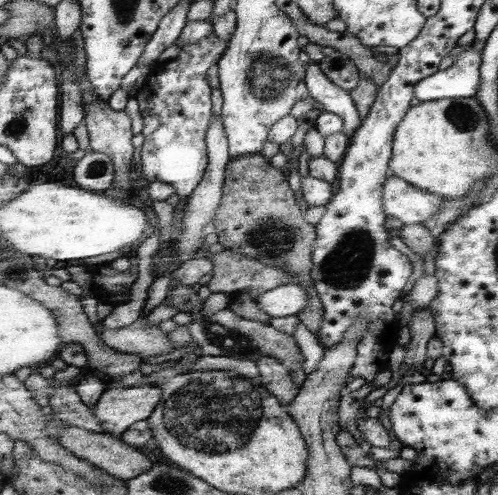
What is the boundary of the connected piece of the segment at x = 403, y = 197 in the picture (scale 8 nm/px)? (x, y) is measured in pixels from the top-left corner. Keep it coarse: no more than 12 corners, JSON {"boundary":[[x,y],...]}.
{"boundary":[[392,174],[385,213],[403,224],[436,216],[444,200]]}

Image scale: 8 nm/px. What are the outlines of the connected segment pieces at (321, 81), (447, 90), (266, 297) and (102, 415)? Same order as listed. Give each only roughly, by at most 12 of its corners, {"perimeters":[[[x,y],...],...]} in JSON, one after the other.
{"perimeters":[[[319,63],[306,65],[310,96],[342,117],[350,140],[362,120],[349,91],[336,86]],[[472,44],[445,70],[422,79],[416,97],[472,98],[482,51]],[[296,283],[256,298],[271,318],[294,316],[309,306],[309,293]],[[156,385],[107,389],[90,410],[103,432],[120,436],[148,420]]]}

